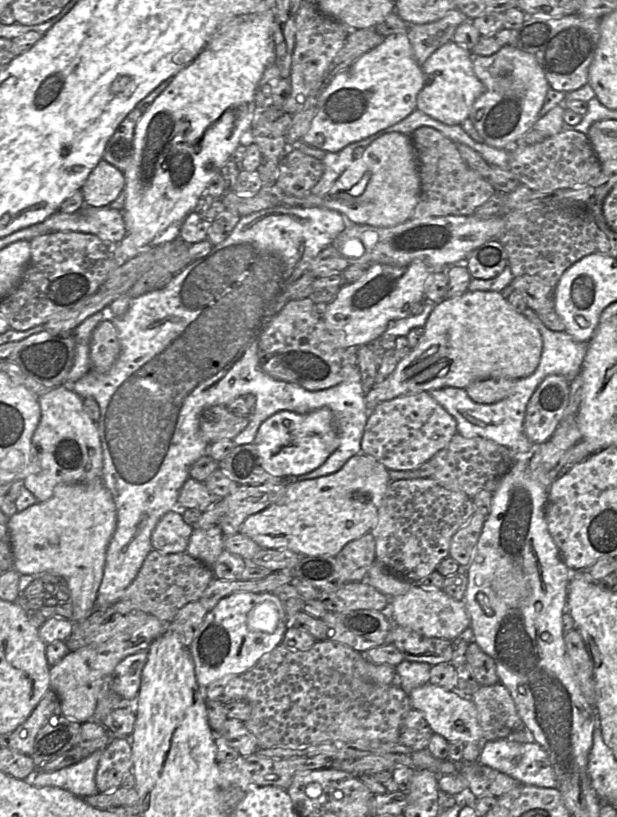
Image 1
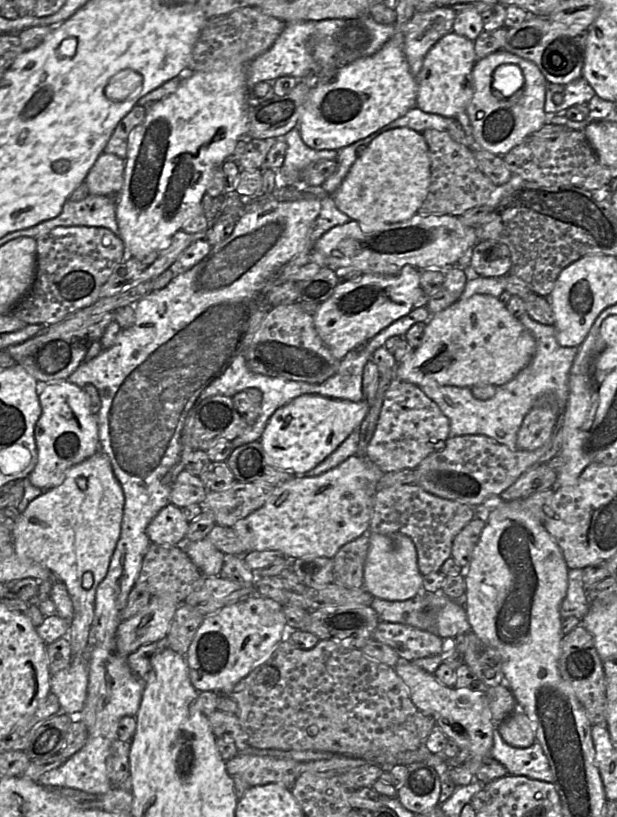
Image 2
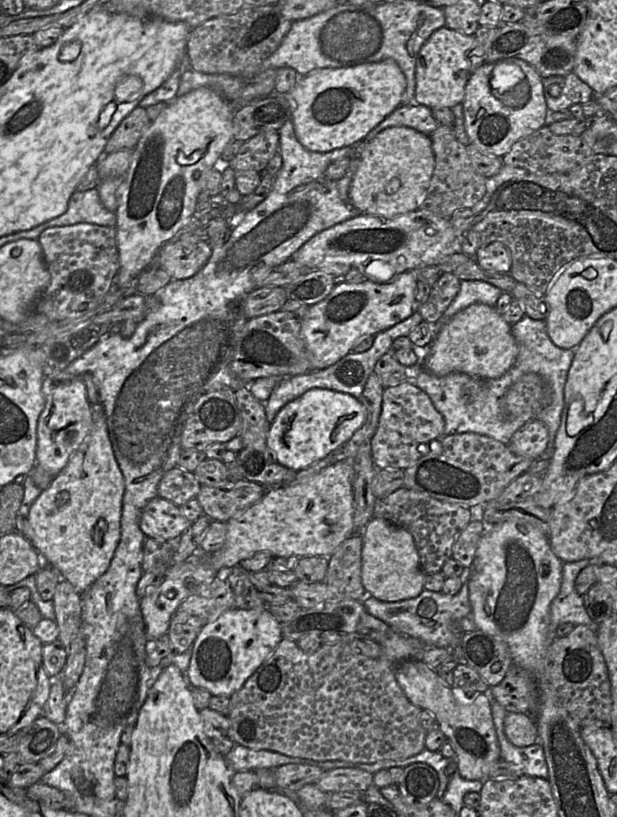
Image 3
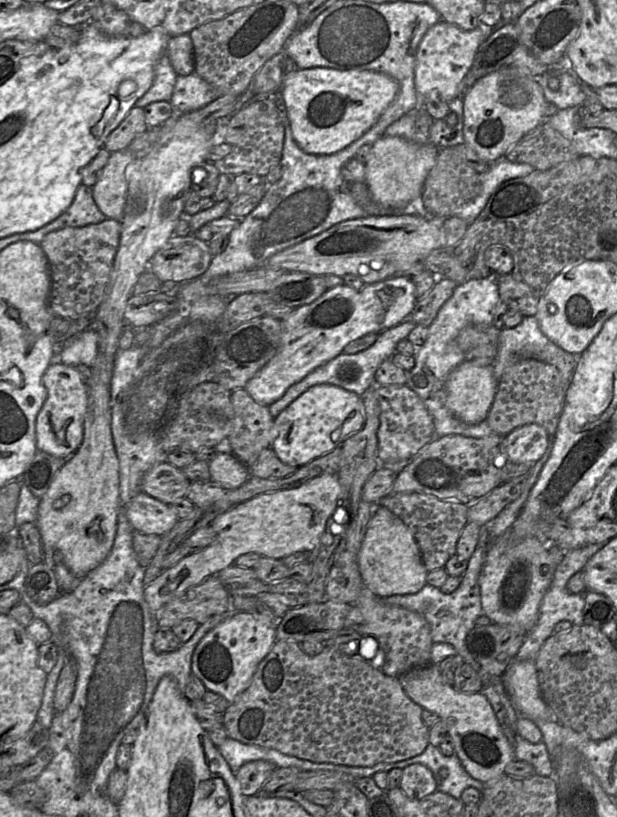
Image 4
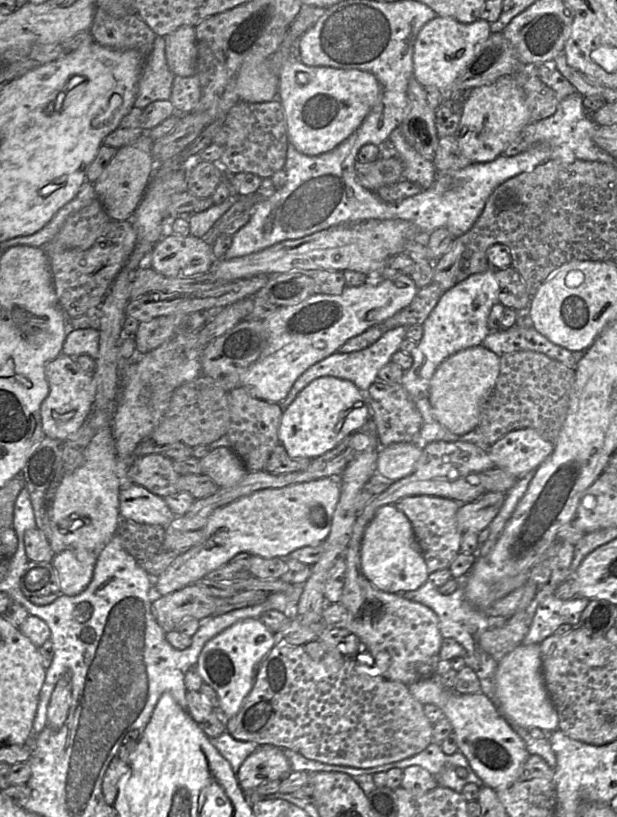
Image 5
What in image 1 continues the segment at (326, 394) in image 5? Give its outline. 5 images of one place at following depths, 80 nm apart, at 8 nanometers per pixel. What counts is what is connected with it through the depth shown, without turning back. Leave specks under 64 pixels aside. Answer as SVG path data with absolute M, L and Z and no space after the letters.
M320 408L309 413L289 410L276 412L259 427L254 439L265 469L274 476L296 477L318 468L339 445L332 412Z

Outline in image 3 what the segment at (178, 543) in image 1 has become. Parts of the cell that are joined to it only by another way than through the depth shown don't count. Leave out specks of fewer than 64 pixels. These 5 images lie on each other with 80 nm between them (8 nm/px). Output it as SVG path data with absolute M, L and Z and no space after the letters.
M156 497L141 512L139 526L146 537L176 542L190 522L181 514L179 506Z

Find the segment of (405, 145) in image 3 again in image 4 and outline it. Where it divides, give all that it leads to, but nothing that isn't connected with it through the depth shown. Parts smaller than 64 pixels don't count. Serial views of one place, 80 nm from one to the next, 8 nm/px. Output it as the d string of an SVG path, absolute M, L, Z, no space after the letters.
M382 136L372 146L365 163L365 184L373 199L387 208L404 209L415 199L421 199L425 181L436 163L438 148L432 143L418 144L396 136Z

